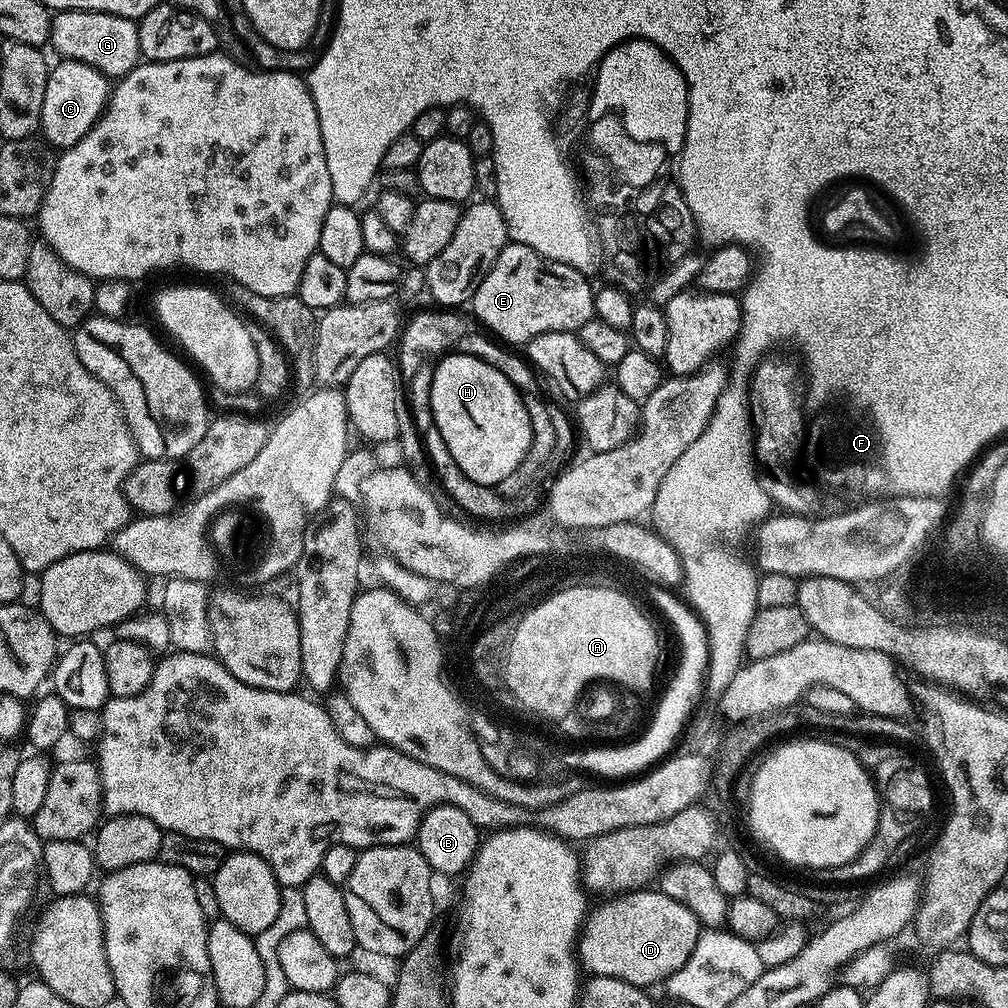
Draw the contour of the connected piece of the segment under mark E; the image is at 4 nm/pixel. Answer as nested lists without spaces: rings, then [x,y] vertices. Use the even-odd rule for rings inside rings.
[[[510,242],[502,250],[502,254],[498,254],[486,278],[482,278],[482,282],[476,286],[470,301],[470,309],[472,308],[473,314],[489,328],[487,331],[493,337],[512,346],[516,346],[514,344],[524,346],[543,332],[579,333],[580,327],[594,316],[594,302],[592,301],[594,288],[593,285],[588,284],[591,284],[589,277],[584,276],[578,270],[562,262],[542,258],[542,254],[530,250],[530,246]]]

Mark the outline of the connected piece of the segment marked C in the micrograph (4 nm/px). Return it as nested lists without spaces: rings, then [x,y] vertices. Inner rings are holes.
[[[61,59],[56,63],[51,65],[46,82],[40,132],[53,149],[63,150],[77,144],[100,121],[100,116],[108,106],[110,80],[94,70],[94,66],[86,66],[77,60]]]

